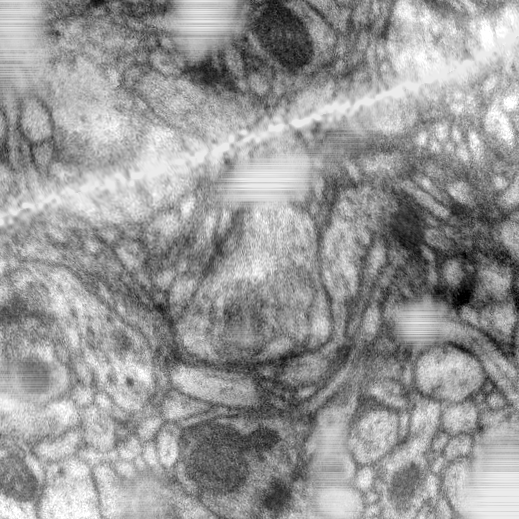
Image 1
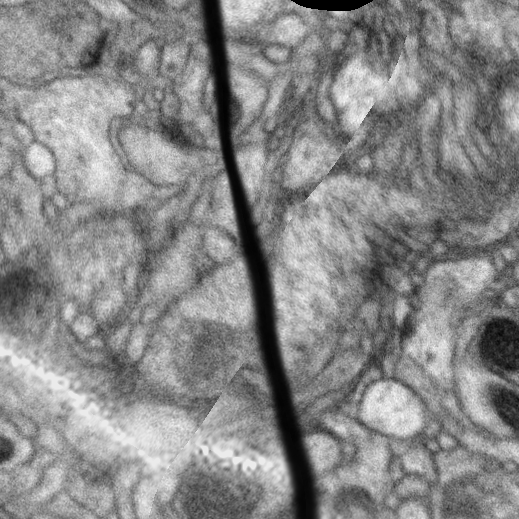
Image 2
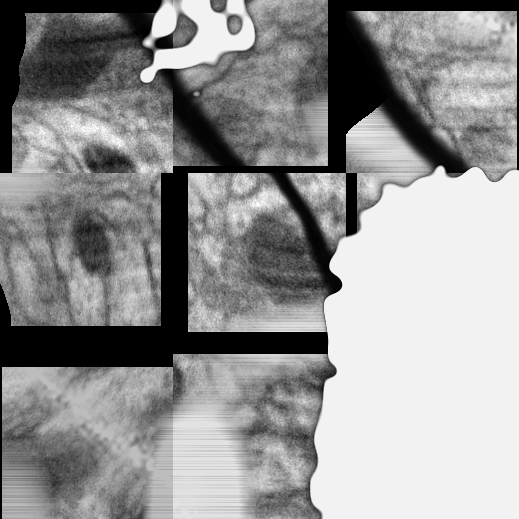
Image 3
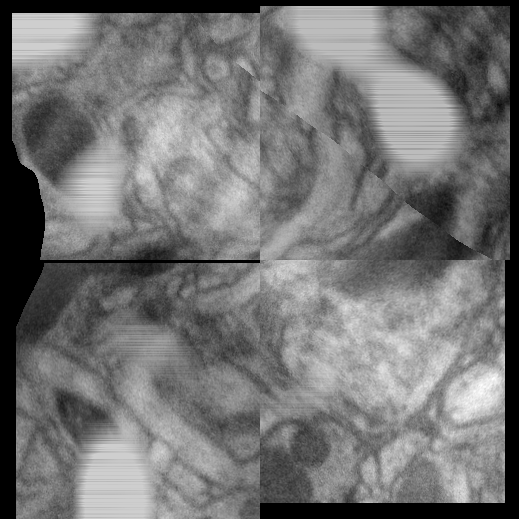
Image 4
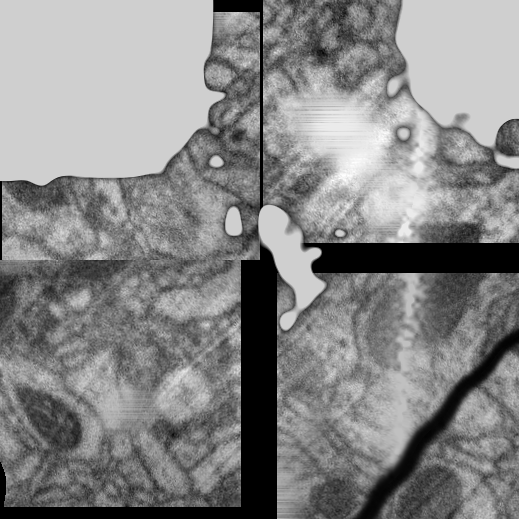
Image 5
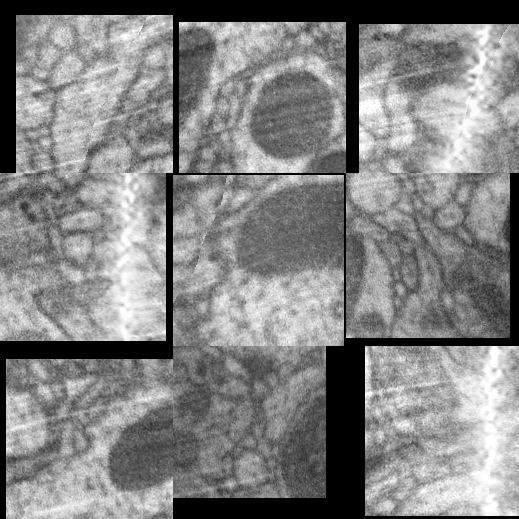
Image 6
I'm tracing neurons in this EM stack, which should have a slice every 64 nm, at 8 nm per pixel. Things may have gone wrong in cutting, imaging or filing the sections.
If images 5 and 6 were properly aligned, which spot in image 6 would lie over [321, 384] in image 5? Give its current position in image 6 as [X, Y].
[194, 304]

